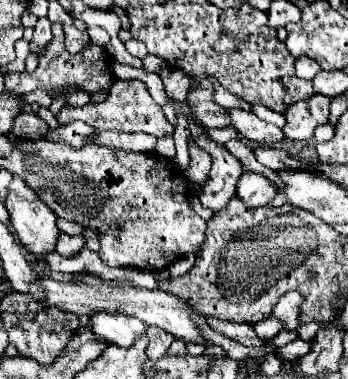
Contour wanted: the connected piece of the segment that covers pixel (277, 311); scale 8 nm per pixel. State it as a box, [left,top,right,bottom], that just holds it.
[272,292,302,330]

